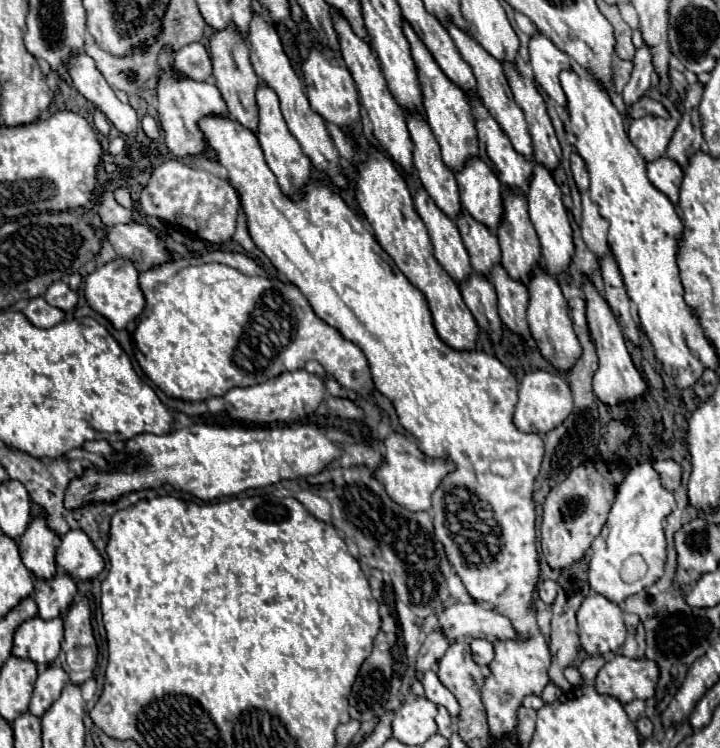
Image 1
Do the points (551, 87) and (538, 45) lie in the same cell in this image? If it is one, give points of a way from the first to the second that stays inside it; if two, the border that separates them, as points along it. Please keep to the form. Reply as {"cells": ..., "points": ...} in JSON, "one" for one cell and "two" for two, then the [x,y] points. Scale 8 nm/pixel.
{"cells":"one","points":[[547,80],[541,62]]}

